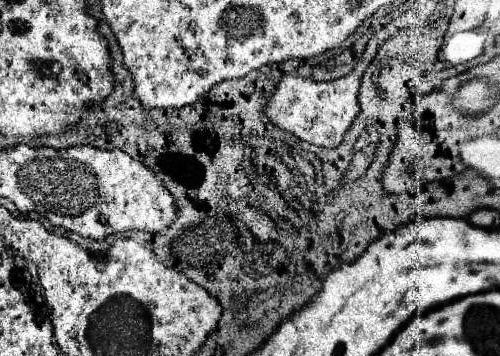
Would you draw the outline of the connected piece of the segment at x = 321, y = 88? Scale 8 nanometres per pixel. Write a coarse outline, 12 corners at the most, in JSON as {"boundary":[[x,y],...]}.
{"boundary":[[394,22],[370,38],[352,74],[286,74],[266,114],[314,146],[336,148],[354,124],[360,80]]}

